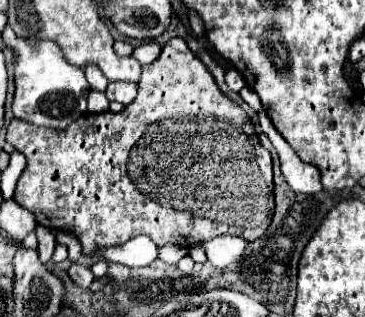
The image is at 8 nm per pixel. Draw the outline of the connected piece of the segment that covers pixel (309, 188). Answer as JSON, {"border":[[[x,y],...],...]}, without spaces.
{"border":[[[265,110],[257,112],[257,118],[259,118],[259,126],[261,126],[263,134],[267,134],[267,138],[271,140],[271,144],[275,146],[275,150],[279,154],[281,174],[283,174],[285,182],[291,186],[291,190],[301,192],[301,194],[315,194],[315,192],[319,192],[321,190],[319,170],[315,166],[311,166],[311,164],[301,162],[301,158],[295,154],[295,150],[275,130],[275,126],[269,120]]]}

